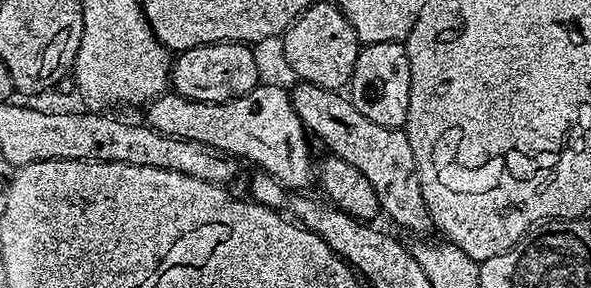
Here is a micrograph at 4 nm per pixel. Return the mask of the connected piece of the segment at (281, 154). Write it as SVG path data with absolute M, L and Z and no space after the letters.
M260 84L252 88L249 92L245 92L245 96L237 96L228 102L202 102L201 100L189 100L185 96L181 96L174 92L164 92L160 94L158 98L146 103L145 111L146 110L146 125L153 127L157 132L161 132L165 136L180 138L181 140L193 140L194 142L200 142L201 144L209 144L213 148L223 150L225 153L230 154L239 160L245 158L247 161L252 162L252 164L255 165L255 168L258 168L264 174L273 176L281 185L287 187L287 189L292 192L306 191L308 189L307 185L309 185L310 182L312 185L312 183L316 181L317 166L314 161L311 163L311 146L307 143L307 138L309 139L309 131L307 127L304 126L303 121L297 116L297 112L293 108L290 93L288 93L286 89L282 90L279 86L266 86L266 84Z

